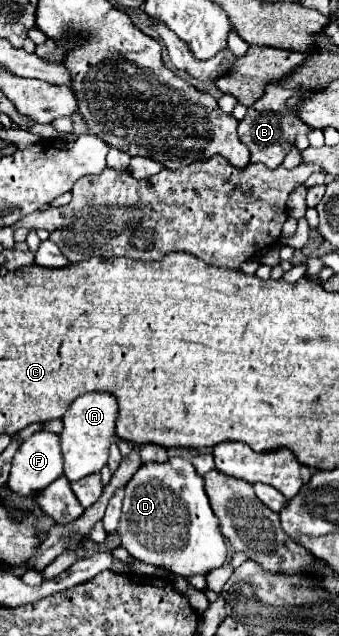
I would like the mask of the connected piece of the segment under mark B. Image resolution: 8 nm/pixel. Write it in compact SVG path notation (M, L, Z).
M269 84L265 94L253 106L247 108L245 118L239 122L239 138L249 148L251 162L261 162L267 168L281 166L285 156L293 148L295 138L299 134L309 134L313 130L307 128L307 124L303 124L303 120L299 120L299 116L295 116L295 112L287 108L287 100L291 96L295 96L295 90L287 90L279 84Z

